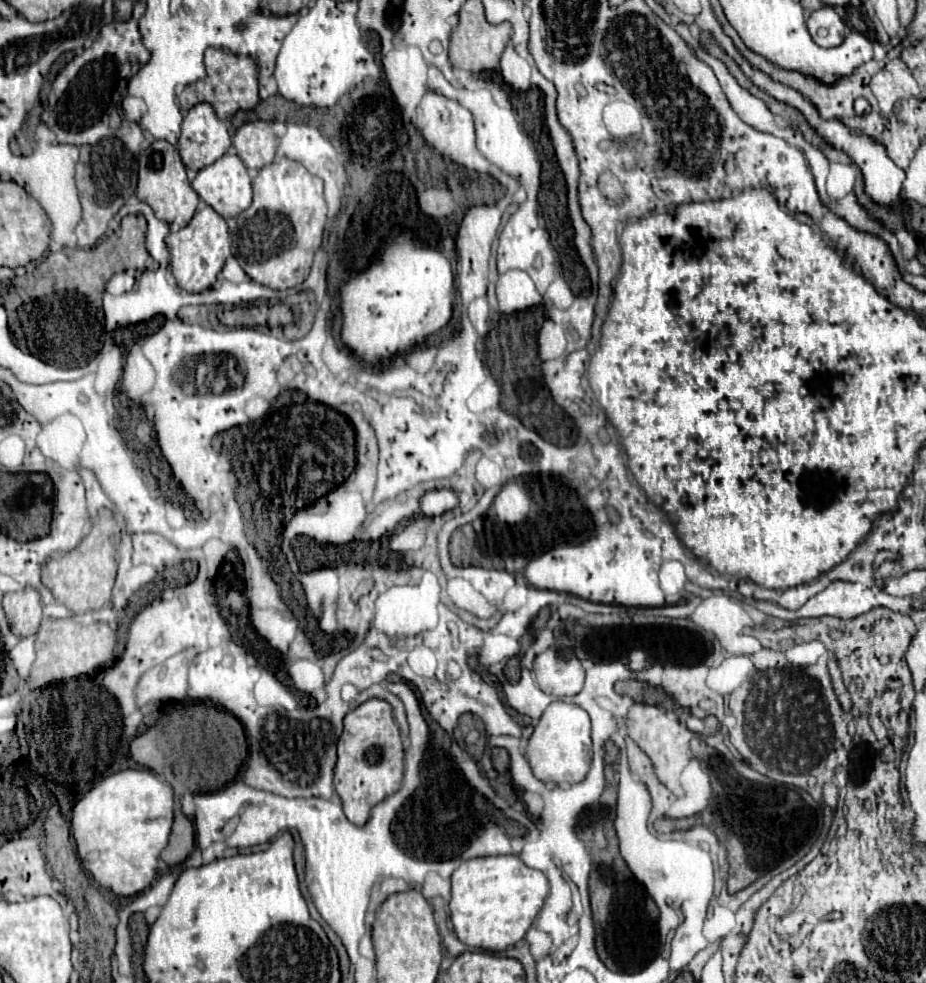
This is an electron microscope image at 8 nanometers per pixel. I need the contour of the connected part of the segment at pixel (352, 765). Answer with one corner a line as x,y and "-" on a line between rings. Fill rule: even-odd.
368,699
344,717
344,731
338,739
338,761
334,767
334,785
370,785
364,797
346,801
344,813
350,823
366,825
374,805
400,789
404,769
404,749
392,707
382,699

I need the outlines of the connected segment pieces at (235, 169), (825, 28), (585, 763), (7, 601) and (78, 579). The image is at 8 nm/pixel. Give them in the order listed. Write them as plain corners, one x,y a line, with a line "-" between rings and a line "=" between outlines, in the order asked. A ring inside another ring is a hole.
226,153
224,157
220,157
216,163
200,169
198,175
196,175
196,179
192,181
192,187
200,195
196,211
200,211
210,205
224,219
238,217
252,203
252,179
248,175
248,169
242,165
242,161
236,155
230,155
230,153
=
832,7
814,11
808,19
808,31
820,47
838,47
846,37
846,25
=
554,697
554,703
550,703
540,717
538,725
534,727
534,733
528,741
526,759
532,767
532,773
536,779
544,783
578,783
586,777
592,761
592,741
590,741
590,717
588,713
572,705
572,697
=
26,587
16,593
6,593
2,607
14,635
20,637
36,635
42,621
42,603
36,589
=
100,509
96,515
96,521
92,525
92,531
82,539
82,543
64,553
58,559
50,559
46,563
48,567
48,589
52,591
54,599
66,605
72,613
84,615
88,611
102,609
106,601
110,599
110,591
114,587
116,579
116,543
120,541
120,529
116,525
114,513
110,509

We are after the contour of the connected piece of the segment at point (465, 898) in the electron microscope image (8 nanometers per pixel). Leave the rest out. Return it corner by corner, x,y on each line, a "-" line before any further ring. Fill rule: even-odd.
516,855
468,859
452,873
450,911
454,933
468,947
506,951
526,935
548,893
550,885
544,873
526,867

